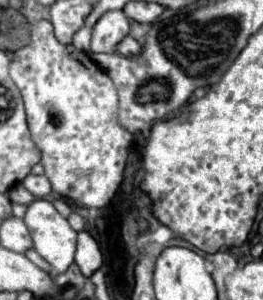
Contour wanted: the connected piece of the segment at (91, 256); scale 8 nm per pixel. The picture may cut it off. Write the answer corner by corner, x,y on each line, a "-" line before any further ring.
88,231
78,233
76,263
80,265
80,269
86,277
90,277
102,265
102,253
98,249
98,243
94,241
94,237

